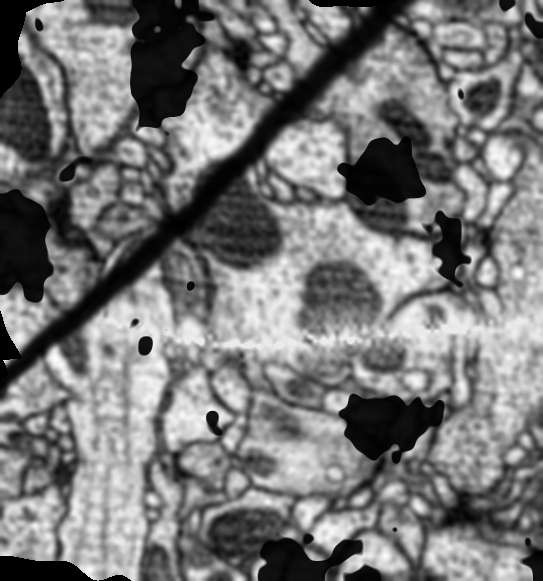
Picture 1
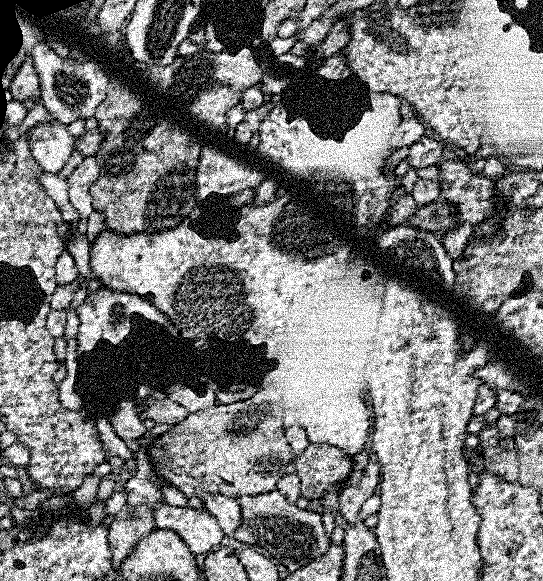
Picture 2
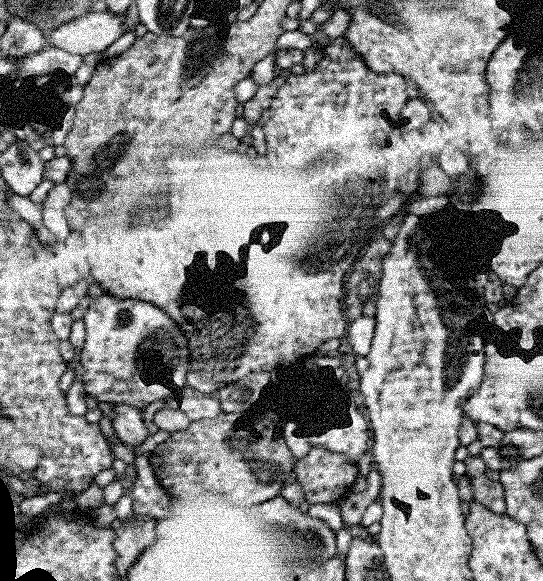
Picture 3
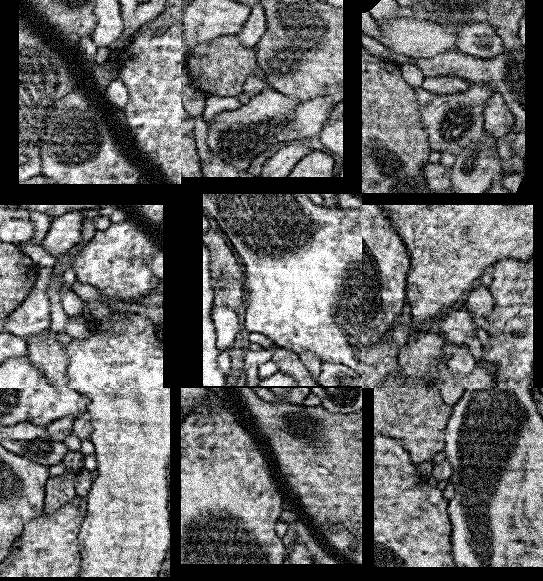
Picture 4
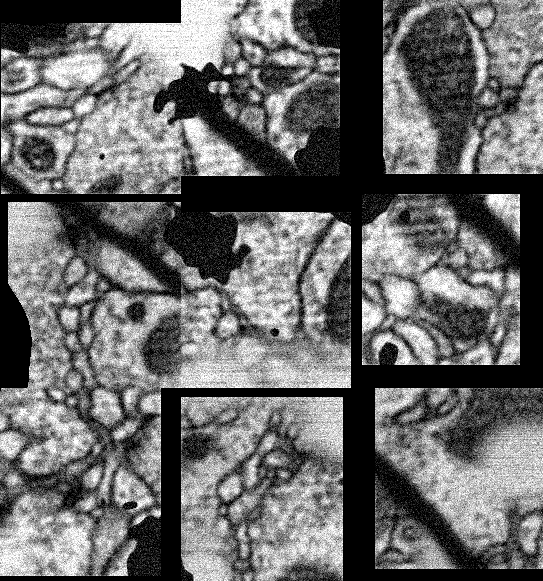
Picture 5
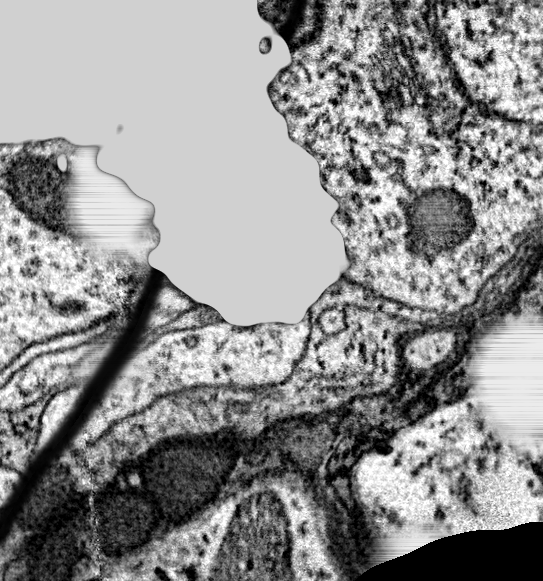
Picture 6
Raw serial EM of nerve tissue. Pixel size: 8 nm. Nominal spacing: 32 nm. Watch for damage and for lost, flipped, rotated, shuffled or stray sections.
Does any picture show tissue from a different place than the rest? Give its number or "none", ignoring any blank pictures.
6

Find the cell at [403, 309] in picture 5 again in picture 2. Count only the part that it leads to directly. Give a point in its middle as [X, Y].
[227, 512]

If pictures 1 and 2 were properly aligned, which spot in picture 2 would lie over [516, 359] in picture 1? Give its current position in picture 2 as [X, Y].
[15, 360]

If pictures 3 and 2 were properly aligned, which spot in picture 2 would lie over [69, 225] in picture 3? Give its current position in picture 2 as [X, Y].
[93, 202]

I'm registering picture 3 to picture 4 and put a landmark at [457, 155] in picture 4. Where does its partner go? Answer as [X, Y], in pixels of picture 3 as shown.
[36, 148]

